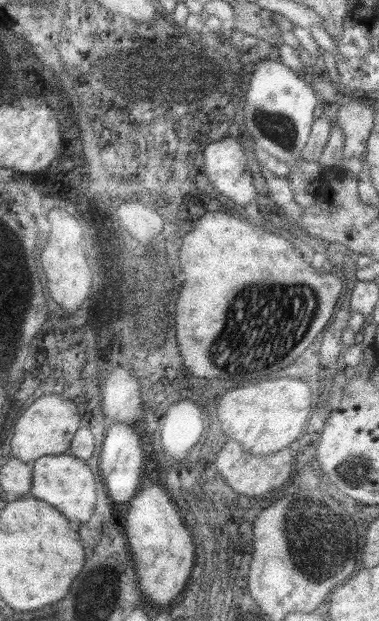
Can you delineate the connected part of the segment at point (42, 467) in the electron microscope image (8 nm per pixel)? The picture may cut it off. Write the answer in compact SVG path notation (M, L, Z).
M65 453L59 455L44 455L31 463L32 476L29 493L54 507L69 521L85 521L92 514L96 500L95 472L87 462Z

